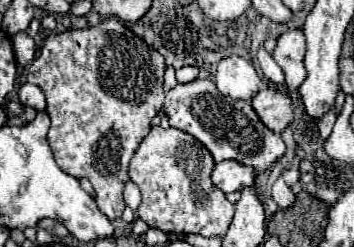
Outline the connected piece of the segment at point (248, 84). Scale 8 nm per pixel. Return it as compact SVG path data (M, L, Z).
M232 55L232 57L224 57L218 63L216 87L222 95L250 101L260 91L260 85L262 79L258 77L254 65L244 57Z

